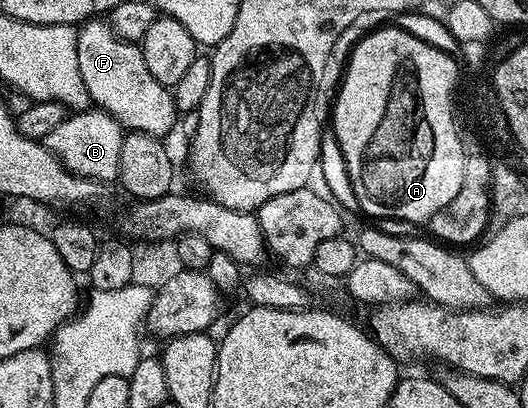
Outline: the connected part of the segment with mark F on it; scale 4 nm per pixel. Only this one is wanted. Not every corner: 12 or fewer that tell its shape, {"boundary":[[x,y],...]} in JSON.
{"boundary":[[106,20],[78,26],[92,106],[166,138],[177,118],[142,48]]}

